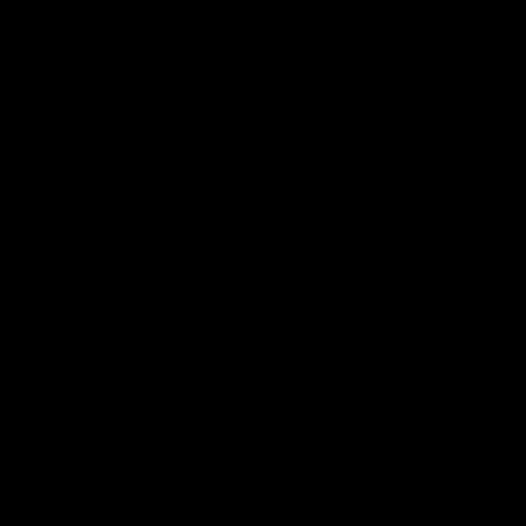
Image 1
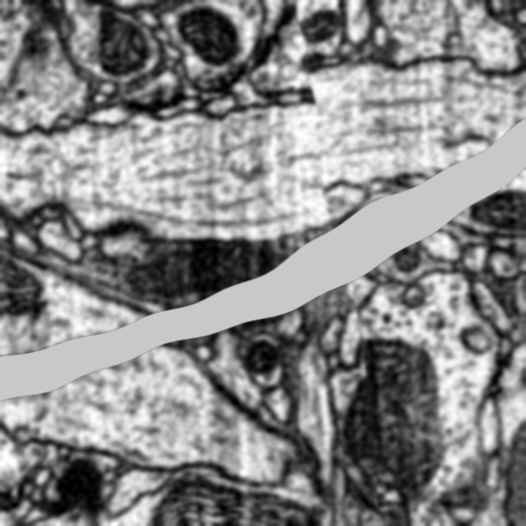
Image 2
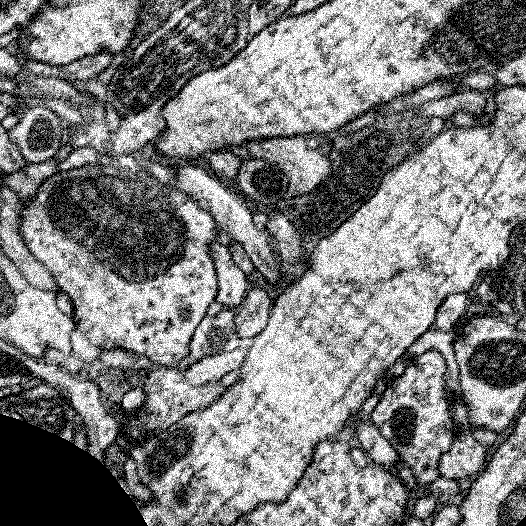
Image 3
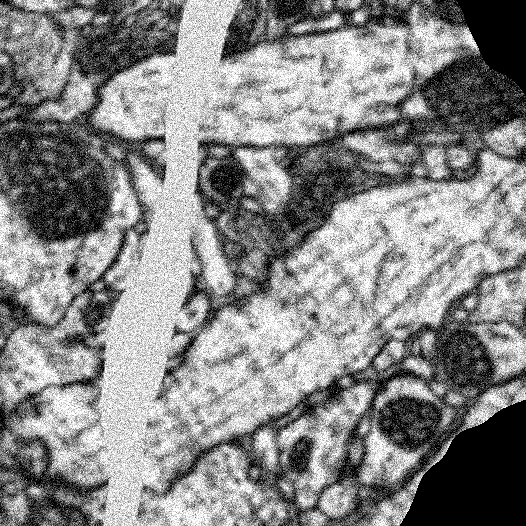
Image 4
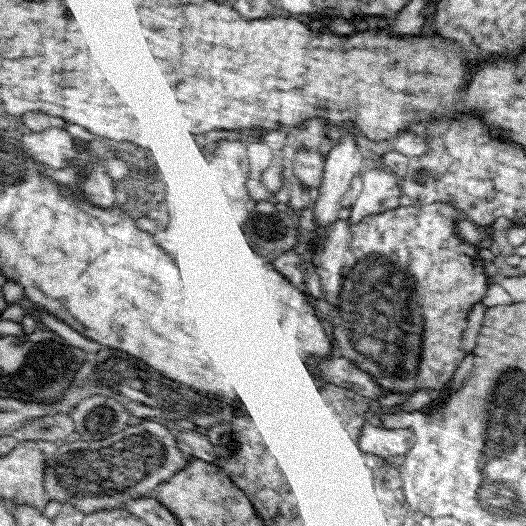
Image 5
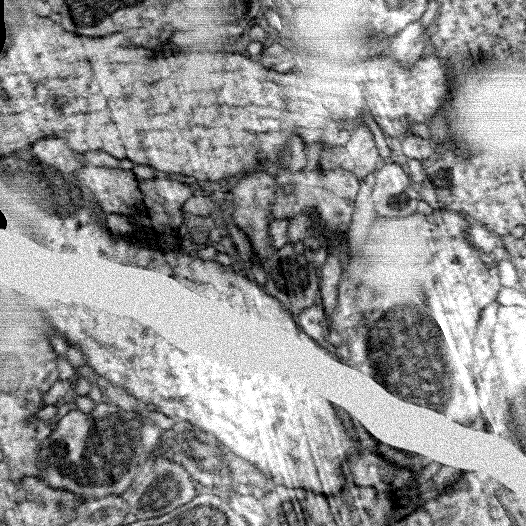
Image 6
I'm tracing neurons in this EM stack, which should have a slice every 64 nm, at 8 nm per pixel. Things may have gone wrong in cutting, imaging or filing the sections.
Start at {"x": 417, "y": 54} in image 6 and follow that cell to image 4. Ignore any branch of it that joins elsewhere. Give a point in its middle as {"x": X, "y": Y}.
{"x": 266, "y": 453}

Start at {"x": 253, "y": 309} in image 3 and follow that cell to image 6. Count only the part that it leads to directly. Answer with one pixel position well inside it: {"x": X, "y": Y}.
{"x": 416, "y": 173}

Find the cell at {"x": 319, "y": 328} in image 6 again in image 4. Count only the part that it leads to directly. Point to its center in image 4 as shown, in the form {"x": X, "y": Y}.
{"x": 158, "y": 153}

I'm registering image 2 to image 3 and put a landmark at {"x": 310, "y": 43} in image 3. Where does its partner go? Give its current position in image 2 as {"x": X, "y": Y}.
{"x": 135, "y": 427}

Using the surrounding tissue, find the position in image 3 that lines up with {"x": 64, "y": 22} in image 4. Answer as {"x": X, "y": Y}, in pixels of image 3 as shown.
{"x": 90, "y": 67}

